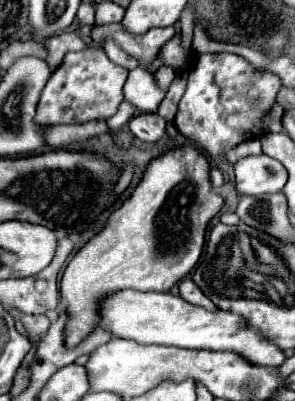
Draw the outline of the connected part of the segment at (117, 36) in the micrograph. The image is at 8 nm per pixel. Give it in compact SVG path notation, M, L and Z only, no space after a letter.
M105 24L105 26L93 26L91 30L91 40L95 44L101 44L103 40L111 38L115 44L119 44L127 54L135 56L141 66L149 64L159 48L175 36L175 26L165 26L165 28L153 28L143 36L133 36L123 30L121 24Z

